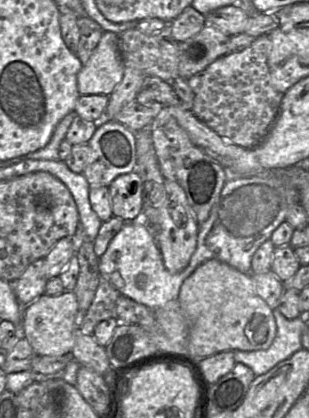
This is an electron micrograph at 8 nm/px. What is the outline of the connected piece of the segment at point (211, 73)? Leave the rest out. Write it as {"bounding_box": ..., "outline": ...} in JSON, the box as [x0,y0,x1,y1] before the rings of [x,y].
{"bounding_box":[192,34,284,148],"outline":[[[267,34],[256,37],[245,49],[219,57],[200,75],[192,113],[223,139],[244,148],[255,148],[269,133],[284,94],[271,84],[268,54],[271,41]]]}

